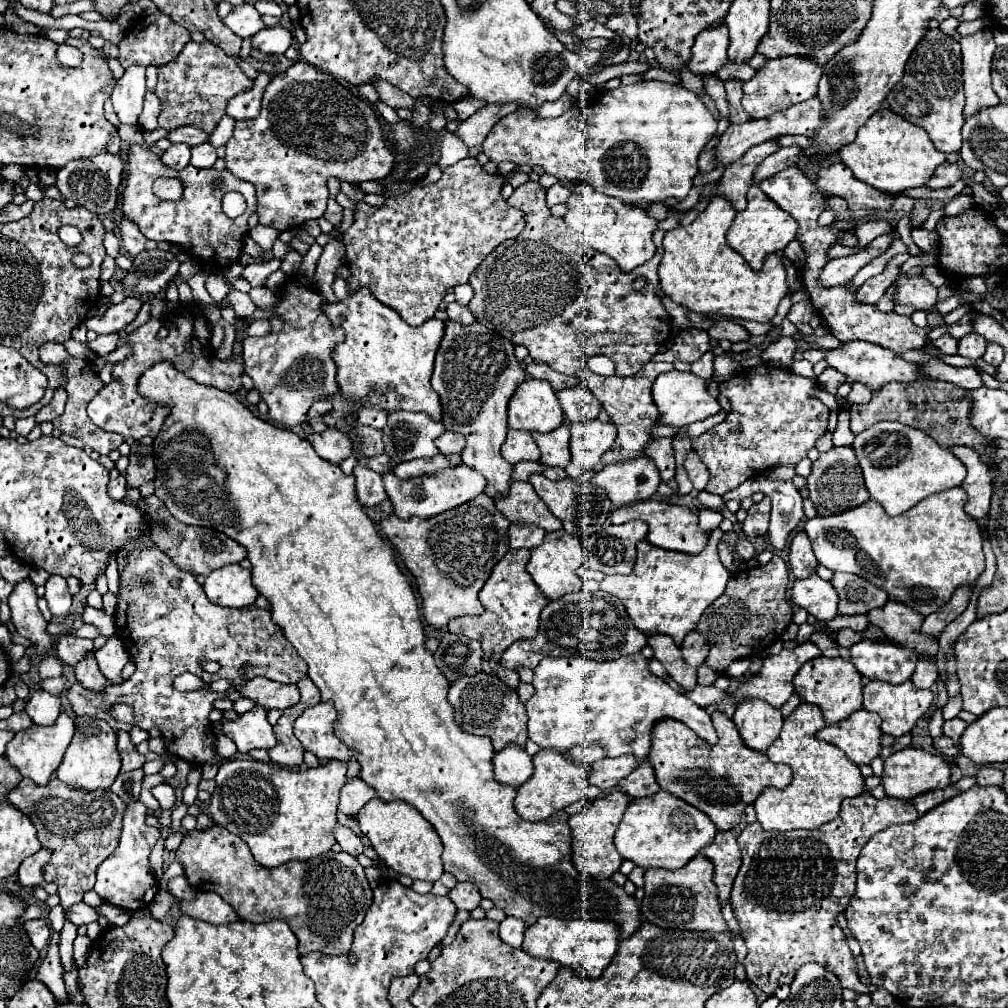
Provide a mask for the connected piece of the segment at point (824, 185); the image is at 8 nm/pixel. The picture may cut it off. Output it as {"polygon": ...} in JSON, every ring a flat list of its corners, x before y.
{"polygon":[[833,163,819,171,817,185,825,195,839,195,849,203,849,209,877,209,877,211,911,211,915,201,903,193,897,195,885,195,883,191,877,191,875,187,869,187,861,181,857,181,849,167,843,163]]}

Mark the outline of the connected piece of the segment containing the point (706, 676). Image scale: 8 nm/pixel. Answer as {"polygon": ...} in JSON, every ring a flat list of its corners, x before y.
{"polygon":[[703,663,701,667,697,667,697,671,699,671,697,681,699,681,701,685,713,685,713,681,719,677,719,673,717,673,717,671,713,671,711,667,707,667,705,663]]}

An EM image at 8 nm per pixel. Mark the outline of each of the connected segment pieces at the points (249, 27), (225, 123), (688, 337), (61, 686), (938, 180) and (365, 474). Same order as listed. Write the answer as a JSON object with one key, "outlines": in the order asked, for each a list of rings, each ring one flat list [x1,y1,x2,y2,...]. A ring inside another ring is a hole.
{"outlines":[[[249,3,233,7,233,11,227,17,223,17,223,23,241,39,253,37,257,31,261,31,265,27,257,9]],[[223,117,221,123,217,125,217,129,213,131,213,135,209,137,209,143,215,145,215,147,225,145,231,139,231,135,233,135,233,125,235,125,235,121,231,117]],[[687,329,675,335,675,343,669,351,657,353,653,359,655,361,685,361,685,363,695,363,703,353,707,353,709,347,709,335,699,329]],[[62,677,46,679,41,681,40,685,43,690,58,696,65,689,65,679]],[[941,163,935,169,933,177,929,179,927,187,931,187,931,189,951,187,951,185,955,185,961,179,961,175,963,175,963,167,959,163]],[[355,453,355,455,359,459,357,467,353,469,353,475,357,479,357,497,359,497,359,503,365,505,365,507,375,507,375,505,379,505,381,501,387,499,381,475,365,467,367,457,363,457,361,453]]]}

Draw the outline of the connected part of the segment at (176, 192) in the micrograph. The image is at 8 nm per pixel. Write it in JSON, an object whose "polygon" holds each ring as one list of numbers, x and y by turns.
{"polygon":[[157,179,152,189,158,198,165,201,179,201,183,193,182,183,175,179]]}

